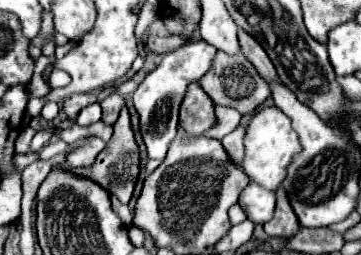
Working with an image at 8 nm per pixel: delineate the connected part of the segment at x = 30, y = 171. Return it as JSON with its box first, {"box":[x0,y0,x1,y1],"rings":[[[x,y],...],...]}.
{"box":[20,154,66,228],"rings":[[[66,154],[54,156],[50,160],[38,160],[38,162],[32,162],[30,166],[26,166],[22,170],[24,196],[22,196],[22,216],[20,216],[20,222],[24,224],[24,228],[32,228],[32,202],[36,198],[38,186],[44,182],[44,178],[50,172],[50,168],[54,166],[54,162],[64,162],[64,158],[66,158]]]}

